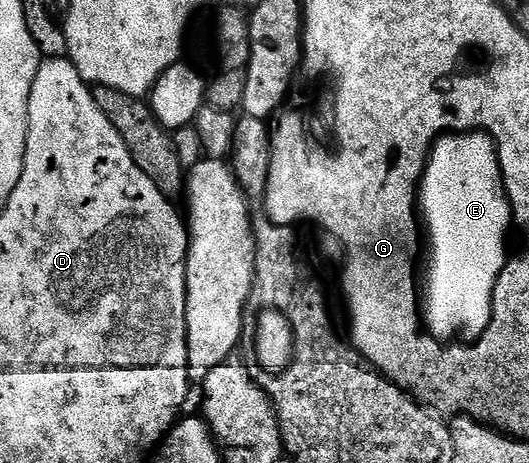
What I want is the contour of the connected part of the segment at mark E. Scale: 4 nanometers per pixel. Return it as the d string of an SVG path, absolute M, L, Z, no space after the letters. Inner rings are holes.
M467 131L446 133L434 142L425 175L421 179L419 211L427 228L428 246L429 243L433 246L429 288L423 291L424 326L429 334L442 341L475 340L485 332L493 316L493 290L507 262L505 238L513 223L513 209L505 195L505 182L497 160L497 145L492 137L480 131Z

